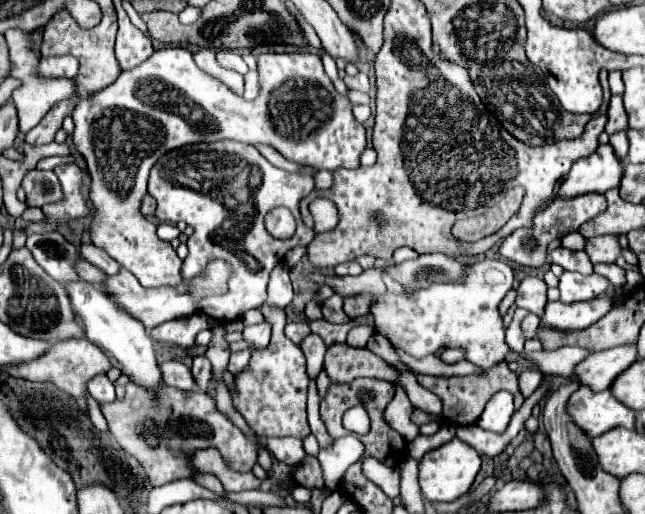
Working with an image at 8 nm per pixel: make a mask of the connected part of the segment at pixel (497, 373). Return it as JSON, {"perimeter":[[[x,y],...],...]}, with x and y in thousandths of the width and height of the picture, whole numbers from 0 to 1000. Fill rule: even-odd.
{"perimeter":[[[771,704],[764,716],[755,716],[749,720],[746,728],[727,728],[727,732],[699,732],[699,735],[681,735],[681,732],[656,732],[650,728],[647,739],[668,763],[678,763],[678,770],[684,770],[684,782],[687,782],[687,817],[690,821],[699,821],[699,825],[709,825],[709,829],[724,829],[724,825],[733,825],[752,786],[761,778],[764,767],[771,767],[774,759],[786,759],[795,767],[798,774],[798,794],[805,794],[811,786],[811,767],[805,763],[802,755],[802,728],[789,720],[786,704]]]}

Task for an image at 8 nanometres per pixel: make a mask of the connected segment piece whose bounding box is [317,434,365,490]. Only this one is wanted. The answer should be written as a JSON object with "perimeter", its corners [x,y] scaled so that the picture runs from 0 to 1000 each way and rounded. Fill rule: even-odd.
{"perimeter":[[[532,848],[513,860],[513,868],[507,872],[495,872],[491,895],[501,907],[501,922],[504,922],[504,942],[513,953],[526,953],[526,934],[535,922],[535,914],[550,903],[553,895],[560,895],[566,879],[563,860],[553,848]]]}

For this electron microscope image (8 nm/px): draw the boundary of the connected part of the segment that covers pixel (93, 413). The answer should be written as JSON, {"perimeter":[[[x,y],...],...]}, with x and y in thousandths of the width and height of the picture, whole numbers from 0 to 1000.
{"perimeter":[[[138,770],[135,776],[135,788],[138,794],[138,813],[147,837],[150,837],[150,840],[157,840],[157,837],[167,839],[167,827],[157,802],[155,786],[141,770]]]}

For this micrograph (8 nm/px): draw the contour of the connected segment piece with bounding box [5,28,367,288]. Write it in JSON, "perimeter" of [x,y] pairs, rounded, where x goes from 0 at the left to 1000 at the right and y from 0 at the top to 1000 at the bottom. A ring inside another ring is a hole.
{"perimeter":[[[17,54],[8,62],[14,89],[14,109],[20,117],[17,148],[33,156],[33,167],[20,175],[20,198],[29,214],[29,257],[45,257],[57,237],[79,214],[82,202],[95,195],[113,195],[113,276],[119,292],[135,311],[141,335],[141,377],[138,389],[147,405],[144,412],[144,475],[160,482],[175,506],[197,521],[225,560],[247,556],[274,556],[281,549],[281,502],[265,482],[262,471],[243,459],[243,440],[228,428],[219,412],[219,385],[228,377],[228,346],[240,315],[262,292],[309,280],[309,276],[340,276],[340,272],[367,272],[377,280],[417,280],[433,292],[445,311],[460,319],[485,323],[488,331],[522,331],[522,327],[557,327],[560,296],[569,284],[566,245],[557,241],[544,218],[544,198],[522,183],[513,152],[504,144],[498,113],[482,101],[408,103],[403,105],[402,148],[408,148],[408,179],[398,195],[383,198],[361,183],[346,160],[330,156],[305,132],[299,101],[290,93],[250,93],[237,101],[222,125],[206,136],[194,136],[175,163],[141,183],[138,191],[122,191],[116,183],[116,160],[107,152],[70,152],[60,144],[64,101],[51,97],[48,62],[33,54]]]}

